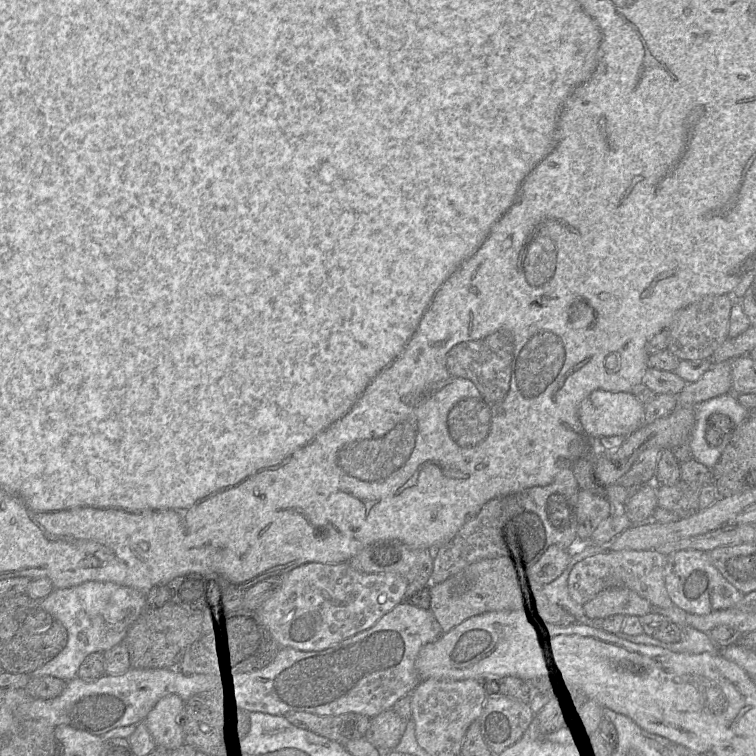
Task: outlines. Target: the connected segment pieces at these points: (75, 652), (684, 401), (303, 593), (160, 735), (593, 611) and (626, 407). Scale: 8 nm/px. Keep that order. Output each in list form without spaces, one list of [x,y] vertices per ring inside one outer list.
[[[88,581],[69,588],[53,588],[40,607],[67,630],[67,644],[53,659],[30,673],[54,676],[64,681],[77,677],[83,660],[93,652],[105,652],[121,643],[127,630],[147,608],[147,595],[113,582]]]
[[[731,360],[714,364],[701,378],[693,383],[686,383],[677,394],[677,408],[695,407],[698,403],[731,392]]]
[[[309,562],[283,574],[275,592],[256,613],[281,649],[292,647],[302,651],[321,651],[370,628],[396,605],[405,601],[408,583],[403,576],[396,573],[359,572],[348,562]]]
[[[166,695],[142,721],[157,747],[172,751],[185,744],[184,732],[180,724],[183,707],[184,701],[178,695]]]
[[[611,587],[599,592],[583,605],[591,619],[603,619],[614,615],[643,616],[651,613],[652,604],[636,592],[624,587]]]
[[[595,390],[580,404],[578,416],[594,438],[629,436],[644,424],[644,405],[628,392]]]

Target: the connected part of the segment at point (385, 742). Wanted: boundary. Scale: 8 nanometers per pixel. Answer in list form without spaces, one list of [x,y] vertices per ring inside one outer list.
[[[388,709],[370,719],[365,739],[379,751],[393,751],[406,728],[406,721],[393,709]]]

